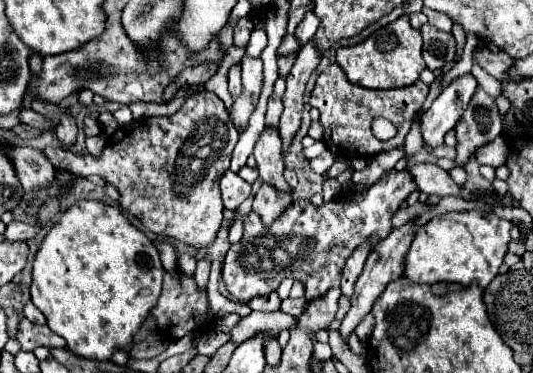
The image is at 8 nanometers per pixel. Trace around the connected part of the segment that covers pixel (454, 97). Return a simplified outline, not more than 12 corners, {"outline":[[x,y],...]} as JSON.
{"outline":[[455,78],[423,114],[429,146],[443,144],[469,106],[477,80]]}

